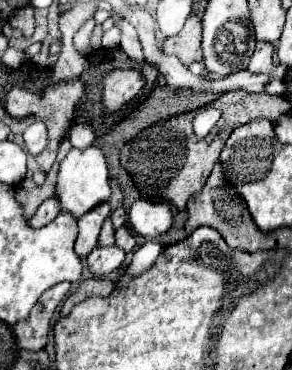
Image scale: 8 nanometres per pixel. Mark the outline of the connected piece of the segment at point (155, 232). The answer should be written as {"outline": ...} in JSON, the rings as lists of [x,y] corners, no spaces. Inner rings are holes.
{"outline":[[[136,200],[128,210],[128,226],[144,238],[156,238],[172,226],[172,206],[164,202]]]}

